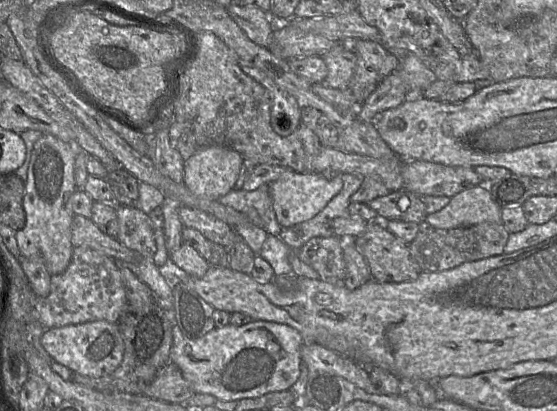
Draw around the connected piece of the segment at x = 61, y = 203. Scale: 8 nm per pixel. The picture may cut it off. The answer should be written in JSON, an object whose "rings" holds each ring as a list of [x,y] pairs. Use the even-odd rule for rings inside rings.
{"rings":[[[43,134],[34,144],[28,167],[23,198],[26,223],[21,230],[16,231],[16,240],[21,255],[33,261],[42,261],[52,276],[63,273],[72,259],[74,246],[71,228],[75,214],[70,207],[70,196],[77,189],[74,177],[76,156],[77,150],[75,147],[54,135]]]}

